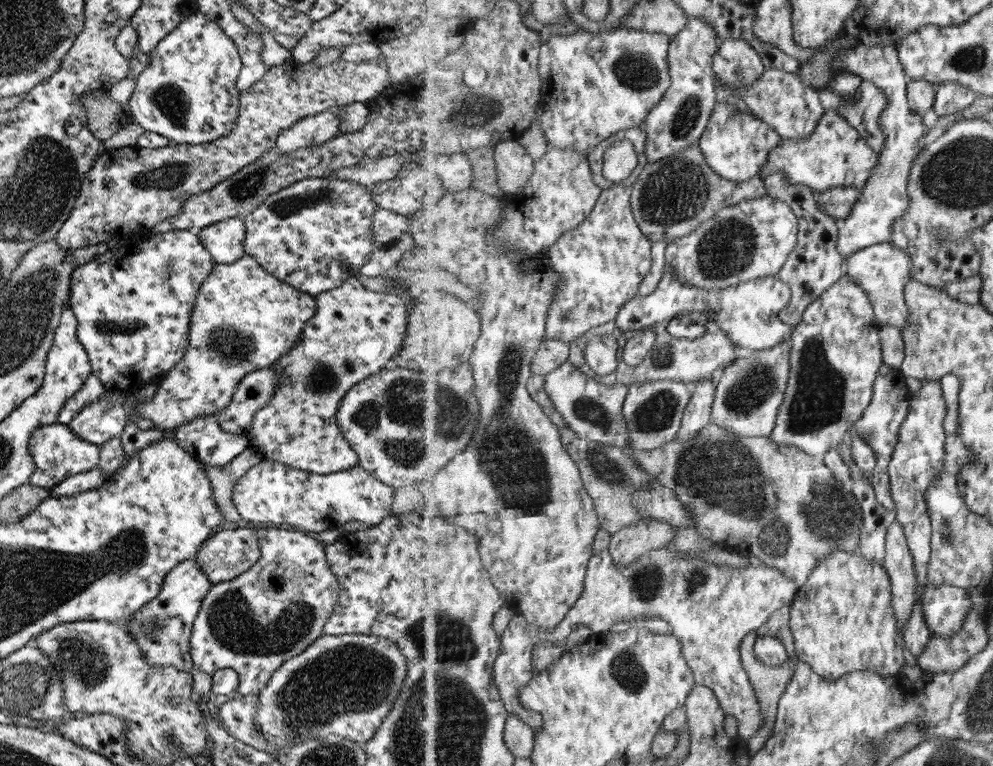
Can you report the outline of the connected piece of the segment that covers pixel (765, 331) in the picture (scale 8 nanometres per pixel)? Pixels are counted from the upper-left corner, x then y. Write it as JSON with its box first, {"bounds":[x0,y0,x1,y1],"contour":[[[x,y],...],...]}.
{"bounds":[615,262,793,350],"contour":[[[666,262],[657,290],[649,296],[637,294],[635,299],[620,310],[615,323],[623,331],[638,331],[679,317],[685,312],[706,313],[710,320],[721,324],[721,328],[733,338],[737,346],[747,350],[772,349],[780,342],[792,338],[793,326],[783,322],[780,317],[781,310],[789,304],[791,297],[791,288],[778,275],[742,282],[727,289],[702,289],[684,283],[676,275],[674,266]]]}

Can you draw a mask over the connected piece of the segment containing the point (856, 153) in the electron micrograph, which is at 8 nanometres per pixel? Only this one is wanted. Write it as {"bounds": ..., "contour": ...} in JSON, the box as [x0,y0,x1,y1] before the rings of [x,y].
{"bounds":[761,109,880,195],"contour":[[[835,109],[826,111],[809,138],[785,138],[773,149],[761,176],[783,171],[792,183],[812,188],[816,195],[833,187],[849,187],[861,172],[873,169],[880,154],[867,144],[854,125]]]}

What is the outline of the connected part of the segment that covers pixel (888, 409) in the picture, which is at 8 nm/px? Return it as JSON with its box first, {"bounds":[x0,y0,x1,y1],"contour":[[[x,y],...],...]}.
{"bounds":[852,363,912,510],"contour":[[[887,363],[881,367],[879,376],[874,386],[874,397],[872,404],[863,413],[863,416],[852,429],[852,433],[863,438],[865,442],[869,442],[875,450],[877,458],[877,466],[871,476],[872,486],[876,492],[876,500],[889,510],[896,510],[896,503],[892,498],[892,482],[889,472],[889,466],[892,462],[893,454],[900,442],[901,426],[904,425],[905,419],[912,408],[912,396],[909,394],[906,376],[897,367],[889,366]]]}

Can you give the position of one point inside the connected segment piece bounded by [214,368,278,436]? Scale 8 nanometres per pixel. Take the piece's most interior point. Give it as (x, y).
(253, 391)

